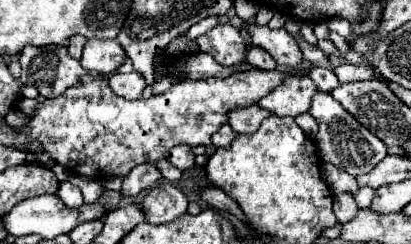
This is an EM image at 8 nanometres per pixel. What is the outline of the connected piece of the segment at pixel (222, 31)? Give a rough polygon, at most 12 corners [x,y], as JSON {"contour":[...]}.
{"contour":[[219,24],[197,38],[221,66],[245,60],[239,30]]}

